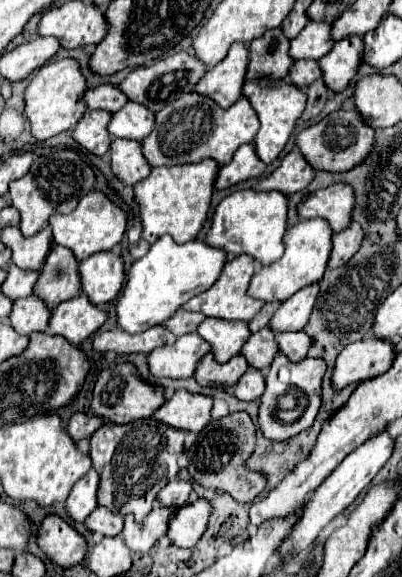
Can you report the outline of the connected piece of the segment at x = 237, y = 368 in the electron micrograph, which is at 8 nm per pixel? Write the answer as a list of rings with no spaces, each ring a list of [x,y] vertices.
[[[209,352],[201,358],[201,362],[195,370],[195,378],[203,386],[233,386],[247,372],[247,368],[249,368],[249,364],[243,358],[243,354],[237,354],[229,362],[221,364]]]

